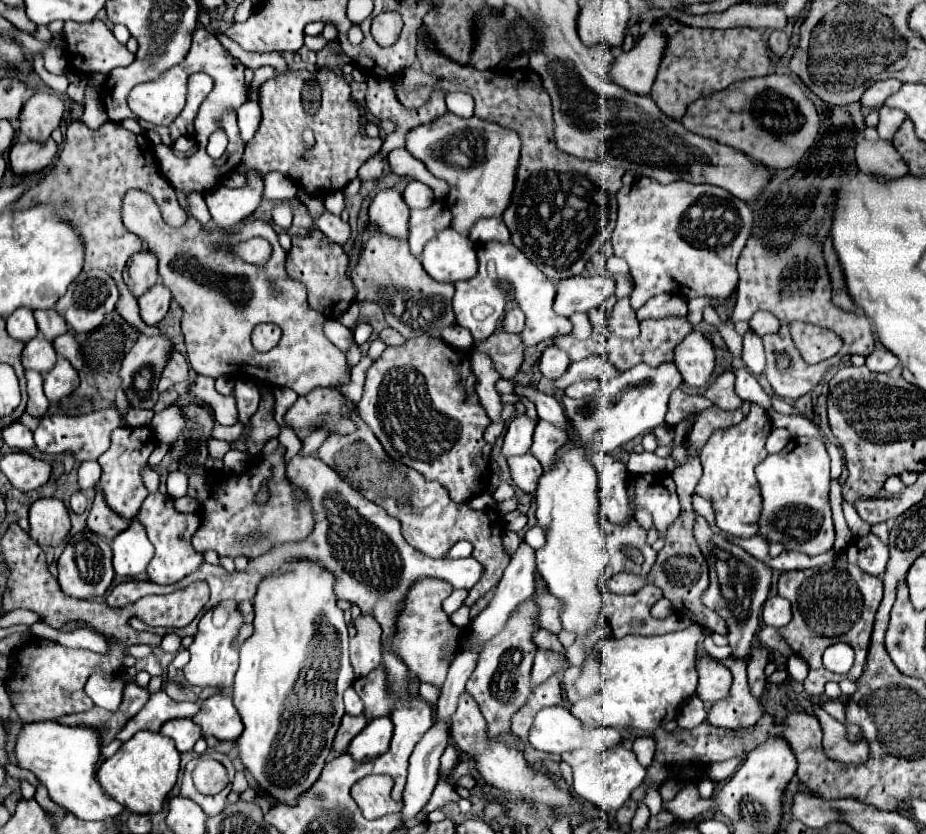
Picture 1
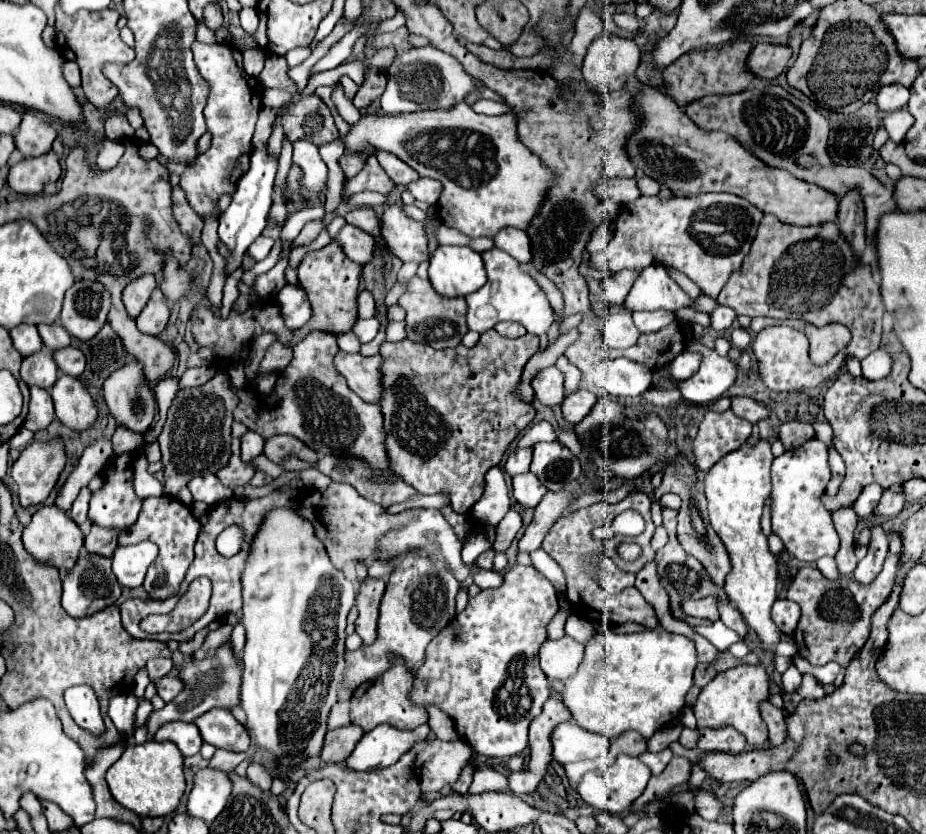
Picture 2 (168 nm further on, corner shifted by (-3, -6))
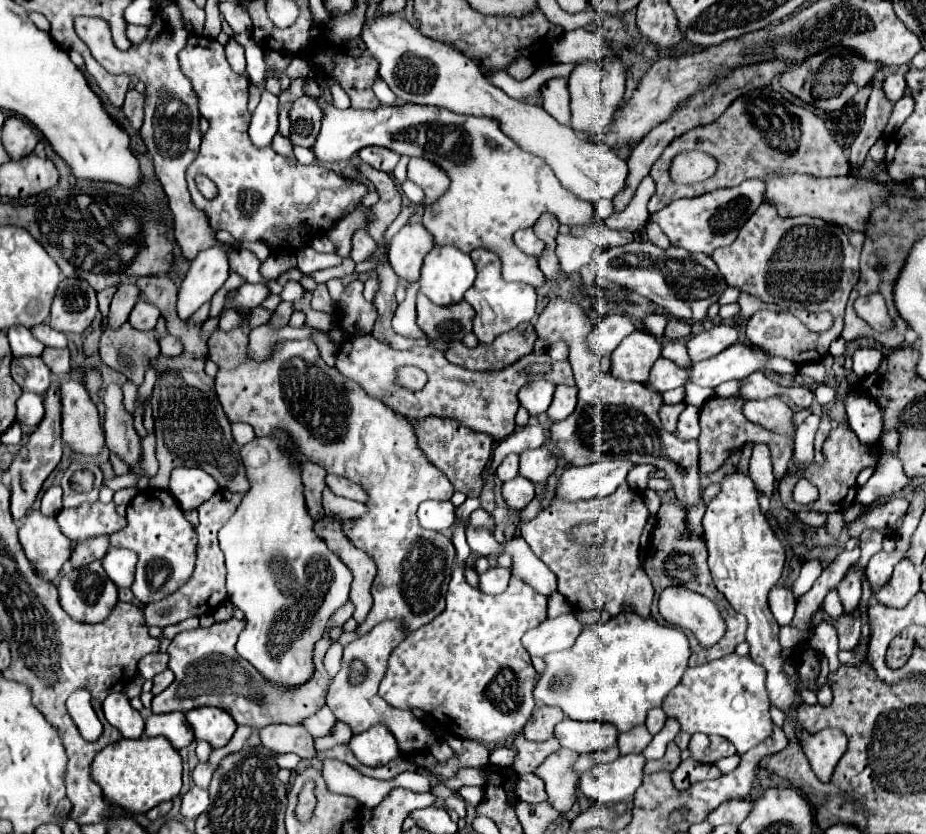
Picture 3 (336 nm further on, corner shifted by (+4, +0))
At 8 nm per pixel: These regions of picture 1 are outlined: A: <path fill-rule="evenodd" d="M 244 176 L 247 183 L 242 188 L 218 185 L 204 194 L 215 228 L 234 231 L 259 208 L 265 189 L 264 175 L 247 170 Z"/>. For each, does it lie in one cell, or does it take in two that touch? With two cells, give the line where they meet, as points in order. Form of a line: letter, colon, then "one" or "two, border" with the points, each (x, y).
A: one

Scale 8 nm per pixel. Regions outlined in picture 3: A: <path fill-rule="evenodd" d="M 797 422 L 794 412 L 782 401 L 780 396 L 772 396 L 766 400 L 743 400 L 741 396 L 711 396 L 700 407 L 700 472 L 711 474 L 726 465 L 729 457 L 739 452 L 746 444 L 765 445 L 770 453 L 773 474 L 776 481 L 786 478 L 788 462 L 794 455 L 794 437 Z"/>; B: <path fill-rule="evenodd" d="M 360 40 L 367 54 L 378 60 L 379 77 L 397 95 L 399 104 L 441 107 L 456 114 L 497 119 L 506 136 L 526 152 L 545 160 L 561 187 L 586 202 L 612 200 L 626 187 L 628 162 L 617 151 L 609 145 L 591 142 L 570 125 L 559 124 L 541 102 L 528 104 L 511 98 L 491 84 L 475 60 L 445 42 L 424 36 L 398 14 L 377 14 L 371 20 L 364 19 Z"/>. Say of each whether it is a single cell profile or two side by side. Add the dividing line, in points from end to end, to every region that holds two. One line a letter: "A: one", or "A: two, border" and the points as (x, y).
A: two, border (746, 401), (743, 404), (743, 413), (751, 421), (767, 429), (788, 434), (792, 438)
B: one

